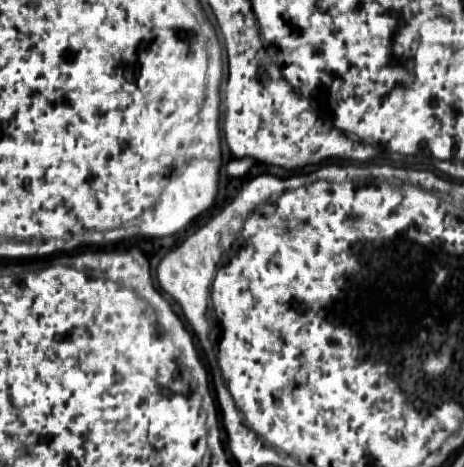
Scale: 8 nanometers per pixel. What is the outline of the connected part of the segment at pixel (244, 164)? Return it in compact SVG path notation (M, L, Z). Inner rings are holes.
M243 157L243 159L233 159L233 161L229 161L227 163L227 173L231 175L231 177L243 177L249 169L251 169L251 165L255 163L255 159L251 159L251 157Z

